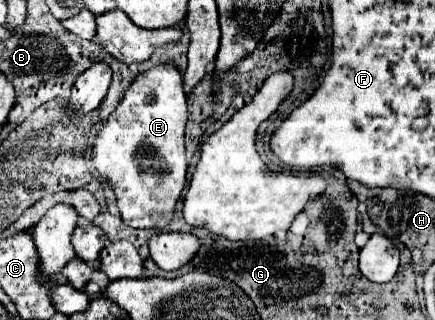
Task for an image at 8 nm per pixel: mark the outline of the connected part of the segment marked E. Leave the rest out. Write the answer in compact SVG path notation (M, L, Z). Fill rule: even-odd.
M158 65L140 75L124 93L118 109L100 131L92 157L100 175L112 185L122 219L130 227L162 229L172 221L174 207L186 185L184 155L186 95L174 65Z

